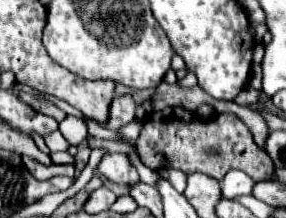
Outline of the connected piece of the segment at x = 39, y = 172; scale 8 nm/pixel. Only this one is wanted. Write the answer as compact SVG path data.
M23 157L23 165L27 167L27 171L39 179L39 181L45 181L45 179L51 179L55 175L67 175L67 177L75 177L75 167L73 165L41 165L29 157Z

